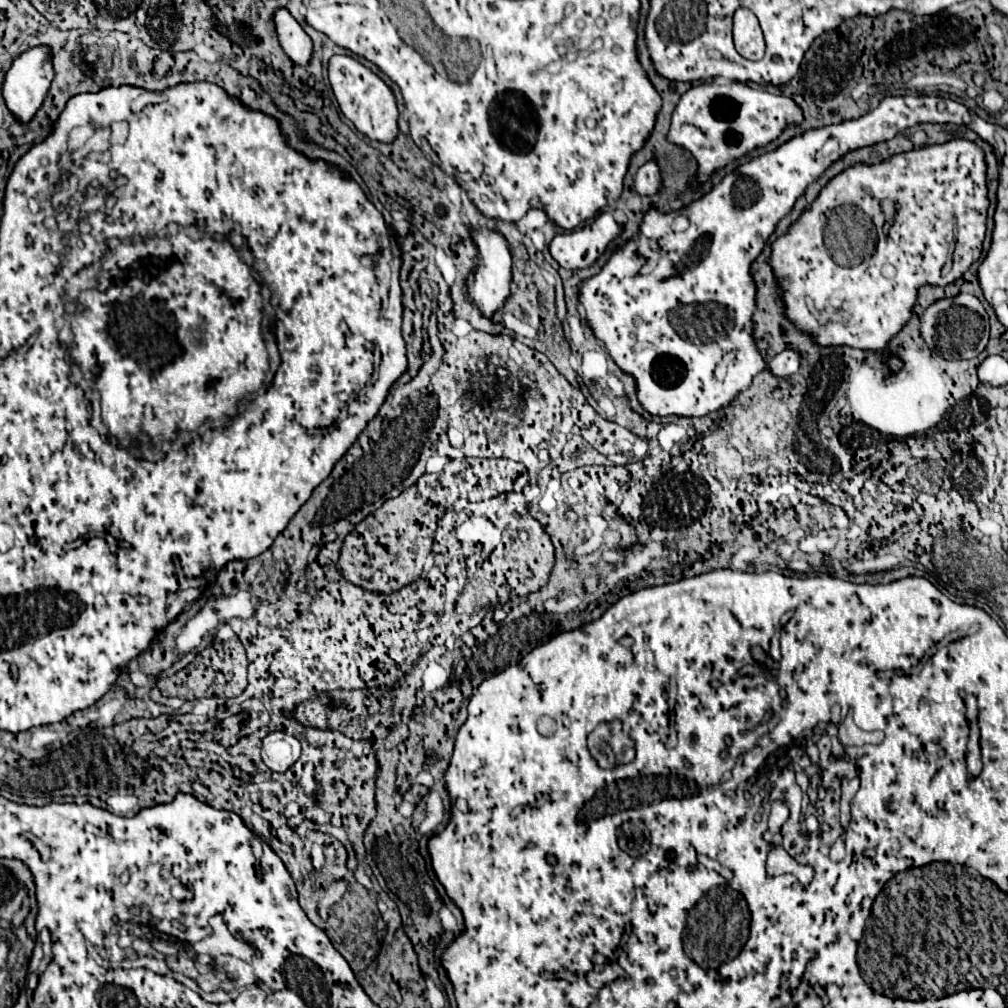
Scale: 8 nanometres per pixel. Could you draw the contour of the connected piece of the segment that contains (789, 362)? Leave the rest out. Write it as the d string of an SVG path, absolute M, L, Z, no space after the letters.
M782 351L772 361L768 361L768 371L774 377L783 378L796 373L798 365L800 365L800 357L794 351Z

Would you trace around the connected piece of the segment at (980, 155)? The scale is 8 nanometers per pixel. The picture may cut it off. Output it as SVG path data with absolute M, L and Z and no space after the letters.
M954 137L946 143L936 143L936 145L926 145L920 149L912 149L908 153L896 153L886 161L868 165L868 163L856 163L852 167L846 167L842 173L832 177L820 195L800 213L800 217L788 227L788 231L778 237L772 243L772 255L770 255L770 267L772 273L776 275L778 291L780 291L780 301L784 305L784 317L800 331L808 333L814 337L814 341L822 347L830 345L846 345L852 349L862 349L862 351L874 351L882 353L882 363L890 369L890 373L898 373L898 369L904 365L902 359L896 353L890 353L890 339L896 337L912 319L912 311L918 299L918 289L924 285L932 287L946 287L952 285L956 279L960 279L974 261L980 259L982 255L982 245L986 237L986 219L988 219L988 187L986 187L986 157L984 151L968 139Z

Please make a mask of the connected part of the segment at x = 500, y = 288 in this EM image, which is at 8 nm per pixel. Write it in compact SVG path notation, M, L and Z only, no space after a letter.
M472 229L470 239L478 249L476 257L476 269L472 271L470 279L466 281L466 297L470 305L480 309L480 313L486 319L492 319L494 313L504 307L506 299L510 297L510 285L512 285L512 255L506 237L500 231L482 231L482 229Z

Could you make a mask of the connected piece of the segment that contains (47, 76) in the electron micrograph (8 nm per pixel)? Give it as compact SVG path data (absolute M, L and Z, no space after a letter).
M32 47L14 59L2 83L2 97L18 123L26 117L26 103L44 103L52 77L48 47Z

